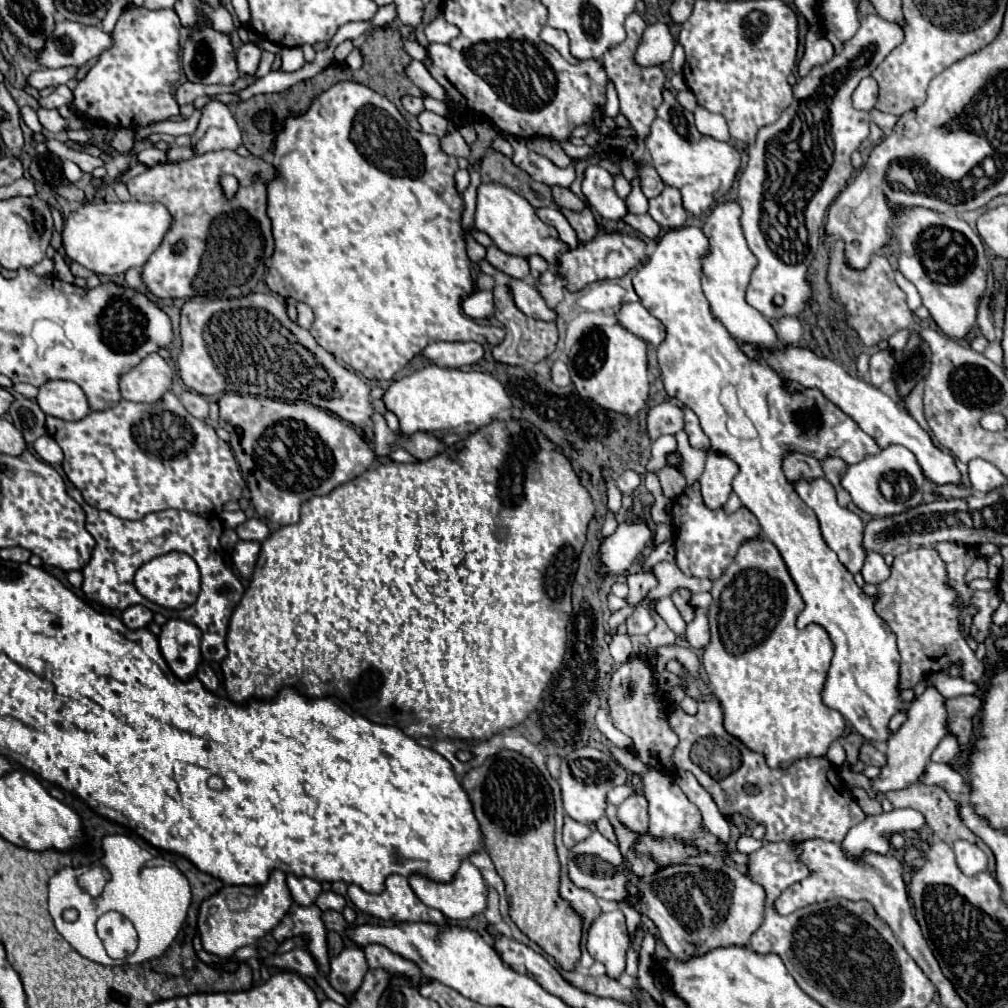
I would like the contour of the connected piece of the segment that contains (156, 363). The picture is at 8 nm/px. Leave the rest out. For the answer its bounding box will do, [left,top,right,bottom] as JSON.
[120,353,174,403]

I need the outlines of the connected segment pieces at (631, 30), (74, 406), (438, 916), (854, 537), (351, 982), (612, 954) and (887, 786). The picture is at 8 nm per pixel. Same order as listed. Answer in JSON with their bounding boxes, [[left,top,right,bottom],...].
[[602,13,666,139],[36,381,90,421],[348,875,449,925],[790,477,866,573],[328,945,368,995],[588,911,630,979],[872,687,946,797]]

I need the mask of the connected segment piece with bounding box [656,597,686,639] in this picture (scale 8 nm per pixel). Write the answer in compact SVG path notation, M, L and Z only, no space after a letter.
M668 597L658 599L656 609L658 609L658 613L662 615L662 619L668 623L668 627L670 627L680 639L684 639L684 627L686 627L686 623L684 623L682 615L678 613L678 609L676 609L674 605L668 605Z

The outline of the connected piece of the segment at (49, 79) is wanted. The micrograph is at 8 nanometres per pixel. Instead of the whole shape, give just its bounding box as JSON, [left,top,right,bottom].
[28,67,78,91]

